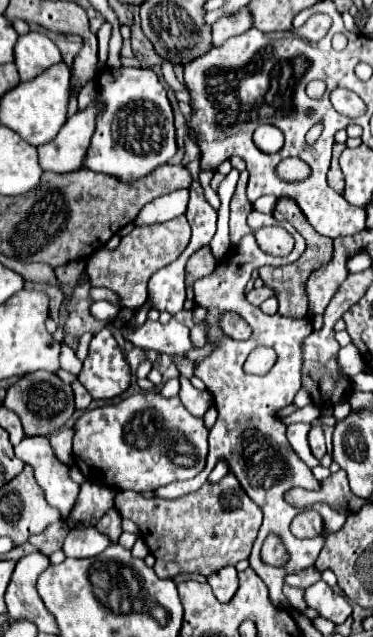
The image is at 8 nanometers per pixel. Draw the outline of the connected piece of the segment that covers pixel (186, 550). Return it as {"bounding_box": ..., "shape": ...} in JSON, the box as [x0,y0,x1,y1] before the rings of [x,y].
{"bounding_box":[116,473,262,579],"shape":[[[232,473],[218,485],[206,483],[196,493],[178,499],[146,499],[134,491],[120,491],[116,495],[116,509],[122,517],[138,525],[144,543],[156,557],[154,571],[162,579],[172,579],[178,573],[200,573],[208,577],[226,565],[248,559],[262,525],[262,511],[242,493]]]}

